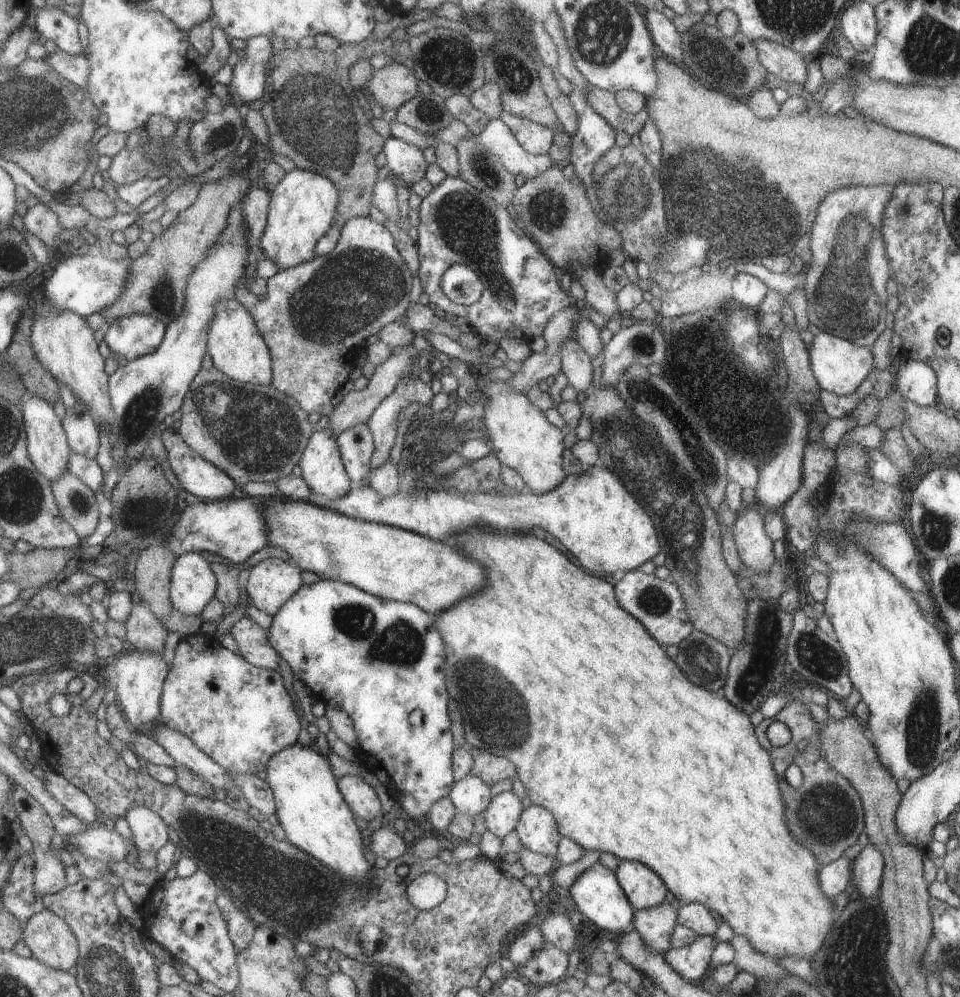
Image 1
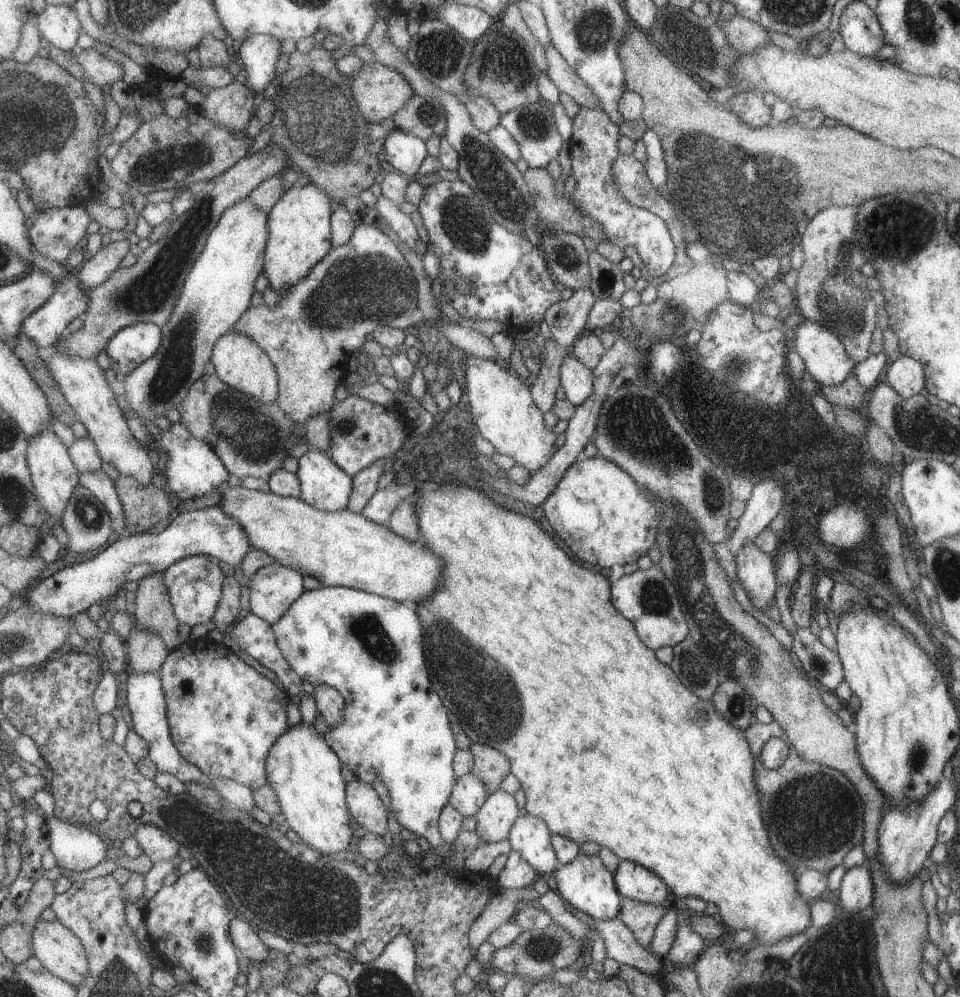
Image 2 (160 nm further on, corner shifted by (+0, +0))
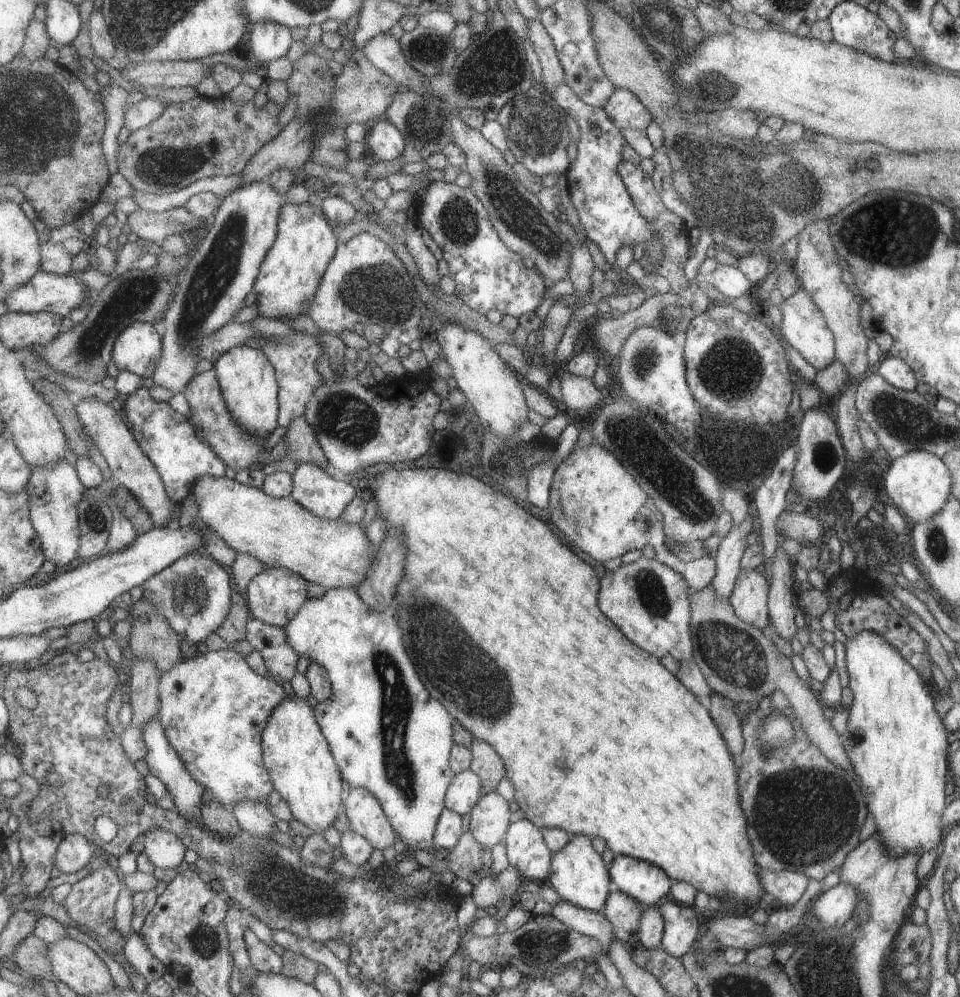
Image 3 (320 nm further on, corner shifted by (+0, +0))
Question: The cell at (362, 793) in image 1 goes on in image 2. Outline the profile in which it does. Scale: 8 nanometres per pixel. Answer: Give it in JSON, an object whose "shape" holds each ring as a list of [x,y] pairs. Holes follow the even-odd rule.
{"shape":[[[351,781],[346,784],[346,805],[351,818],[365,832],[382,836],[387,830],[387,812],[375,788],[369,783]]]}

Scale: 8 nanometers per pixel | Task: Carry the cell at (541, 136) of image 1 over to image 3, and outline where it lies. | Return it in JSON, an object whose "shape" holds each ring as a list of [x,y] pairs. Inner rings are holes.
{"shape":[[[530,86],[525,92],[515,94],[499,109],[496,120],[503,127],[507,149],[514,159],[531,174],[564,176],[570,163],[565,148],[569,140],[566,114],[543,87]]]}

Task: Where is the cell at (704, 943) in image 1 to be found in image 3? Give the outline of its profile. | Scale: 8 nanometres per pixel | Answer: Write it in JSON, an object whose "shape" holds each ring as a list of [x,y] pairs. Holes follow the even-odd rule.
{"shape":[[[663,900],[657,910],[664,922],[661,948],[671,956],[682,957],[695,945],[700,934],[702,914],[689,905],[683,906],[671,900]]]}

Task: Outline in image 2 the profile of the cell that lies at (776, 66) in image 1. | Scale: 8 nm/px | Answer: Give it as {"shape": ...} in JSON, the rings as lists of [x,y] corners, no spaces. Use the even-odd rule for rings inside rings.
{"shape":[[[737,14],[729,19],[715,18],[718,27],[724,32],[728,45],[740,54],[751,54],[757,47],[771,43],[766,30],[756,22],[744,19]]]}

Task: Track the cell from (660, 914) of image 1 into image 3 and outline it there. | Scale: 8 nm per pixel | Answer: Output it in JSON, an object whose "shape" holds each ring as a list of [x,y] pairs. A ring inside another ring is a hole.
{"shape":[[[617,888],[611,889],[600,913],[611,924],[611,930],[617,940],[627,947],[637,945],[638,920],[643,906]]]}

